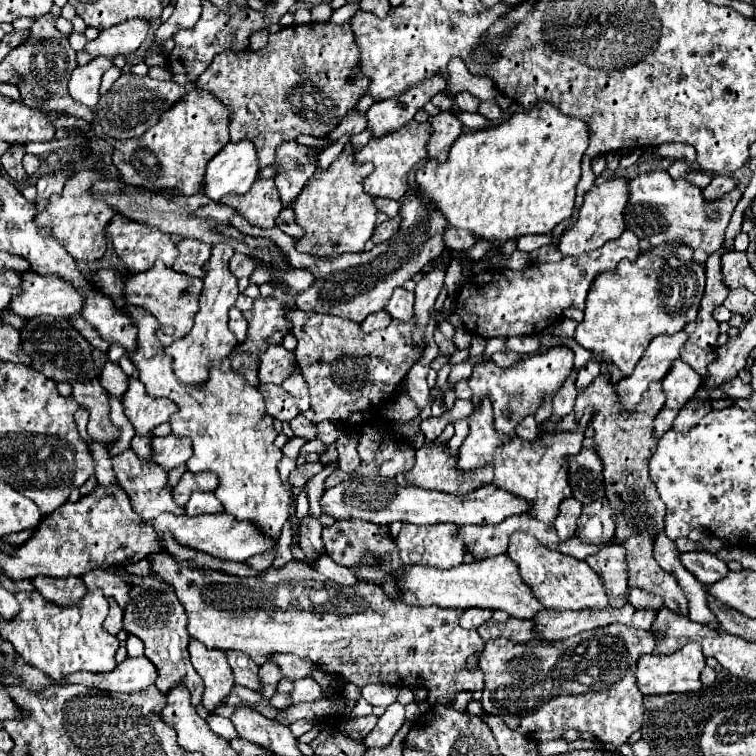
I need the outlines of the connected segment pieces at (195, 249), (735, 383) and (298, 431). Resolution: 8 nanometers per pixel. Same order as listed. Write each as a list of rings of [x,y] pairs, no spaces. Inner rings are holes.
[[[181,239],[177,243],[177,251],[179,251],[179,255],[173,263],[173,269],[187,273],[191,277],[203,279],[205,263],[211,257],[211,245],[199,241],[199,239]]]
[[[735,377],[733,381],[721,385],[721,389],[723,389],[731,399],[749,399],[751,393],[753,393],[751,385],[749,385],[749,383],[743,383],[739,377]]]
[[[303,415],[291,419],[289,425],[291,425],[291,431],[293,431],[295,435],[299,435],[299,437],[303,437],[303,439],[307,439],[307,441],[317,439],[317,425],[311,423],[309,419],[305,419]]]

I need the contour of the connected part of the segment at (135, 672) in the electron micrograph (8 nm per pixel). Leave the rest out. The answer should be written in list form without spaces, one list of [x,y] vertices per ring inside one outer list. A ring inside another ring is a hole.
[[[127,657],[123,663],[119,663],[111,673],[87,673],[79,671],[75,675],[69,675],[61,683],[79,683],[85,687],[95,687],[103,691],[115,691],[115,693],[133,693],[139,689],[145,689],[155,683],[155,667],[145,657]]]

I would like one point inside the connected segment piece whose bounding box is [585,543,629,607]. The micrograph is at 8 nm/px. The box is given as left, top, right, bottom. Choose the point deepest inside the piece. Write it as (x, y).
(609, 562)

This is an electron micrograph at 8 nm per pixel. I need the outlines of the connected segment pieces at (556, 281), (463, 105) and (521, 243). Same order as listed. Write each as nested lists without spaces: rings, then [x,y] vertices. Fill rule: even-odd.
[[[627,229],[615,241],[607,241],[607,245],[579,257],[565,257],[557,263],[535,263],[525,271],[485,271],[473,275],[457,297],[457,315],[463,319],[469,333],[483,335],[487,339],[535,335],[538,330],[540,334],[545,327],[560,319],[567,307],[575,305],[575,309],[585,309],[589,287],[599,273],[615,269],[621,259],[635,261],[639,253],[639,239]],[[539,323],[541,327],[537,328]]]
[[[457,93],[455,95],[455,103],[457,103],[457,107],[461,111],[477,111],[481,101],[477,97],[473,97],[471,93]]]
[[[523,235],[523,237],[519,237],[517,247],[519,247],[519,251],[531,253],[531,251],[535,251],[535,249],[539,249],[539,247],[543,247],[547,243],[551,243],[549,235]]]

